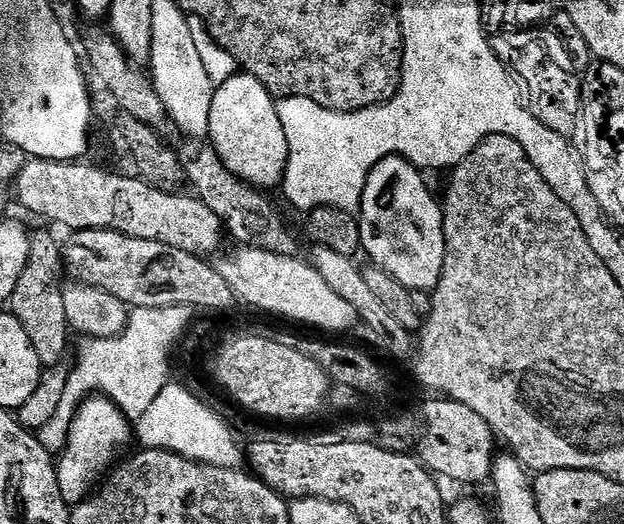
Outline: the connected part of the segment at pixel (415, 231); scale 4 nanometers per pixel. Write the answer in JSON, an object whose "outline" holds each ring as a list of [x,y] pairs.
{"outline":[[[393,156],[390,159],[382,161],[380,166],[378,166],[369,177],[370,188],[372,188],[374,192],[376,190],[381,191],[377,195],[377,208],[373,211],[373,231],[366,230],[363,235],[363,247],[366,252],[369,250],[369,255],[373,258],[372,262],[388,275],[394,275],[404,287],[408,287],[409,290],[414,293],[433,291],[440,283],[442,286],[443,280],[447,275],[447,260],[450,258],[449,240],[447,238],[447,211],[441,208],[440,201],[433,196],[432,189],[425,184],[425,179],[421,175],[424,175],[422,168],[417,167],[414,163],[410,163],[408,159],[402,159],[400,156]]]}

